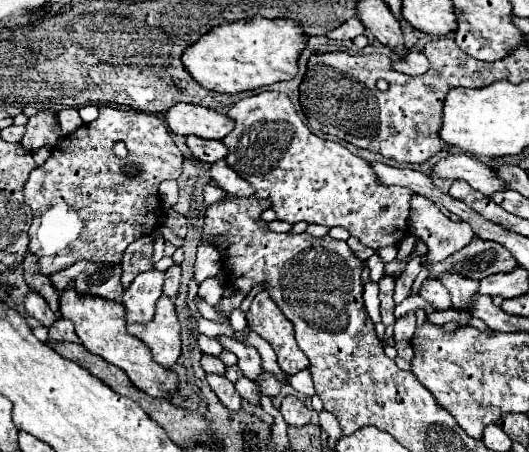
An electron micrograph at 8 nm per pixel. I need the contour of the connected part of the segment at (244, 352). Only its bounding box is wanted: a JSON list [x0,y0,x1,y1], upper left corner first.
[218,337,264,387]

